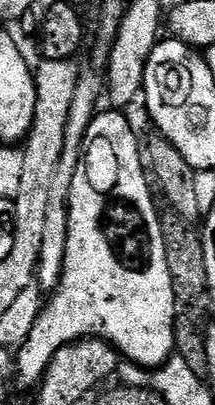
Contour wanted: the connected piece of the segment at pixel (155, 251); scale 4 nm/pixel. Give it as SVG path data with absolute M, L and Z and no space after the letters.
M105 110L99 111L97 115L94 117L94 121L90 123L88 126L88 130L86 131L86 141L84 144L84 151L82 154L82 159L78 162L78 169L76 170L76 174L72 178L72 186L70 187L70 217L68 218L68 250L64 254L64 270L62 271L62 277L60 278L60 282L58 283L58 287L54 289L52 295L45 301L44 307L42 309L42 313L36 318L36 326L32 326L32 330L28 334L28 338L22 345L17 349L16 352L16 380L23 384L24 387L33 389L35 385L41 381L42 377L46 375L46 368L50 364L51 355L58 351L58 349L64 347L66 344L72 344L75 340L84 340L87 338L97 338L100 340L106 340L110 345L112 345L116 351L118 351L129 363L132 364L140 364L143 368L158 368L162 364L166 363L167 360L170 359L171 356L175 355L176 349L174 346L174 326L176 323L176 315L174 316L174 308L176 309L176 301L173 292L172 286L172 276L168 270L168 259L165 254L165 236L162 233L162 221L160 219L160 211L158 212L158 208L154 205L154 196L150 193L150 184L151 181L148 179L148 168L144 163L144 152L140 147L140 140L138 144L138 136L134 133L134 128L129 124L128 121L125 120L123 113L118 110L109 110L110 112L105 112Z

